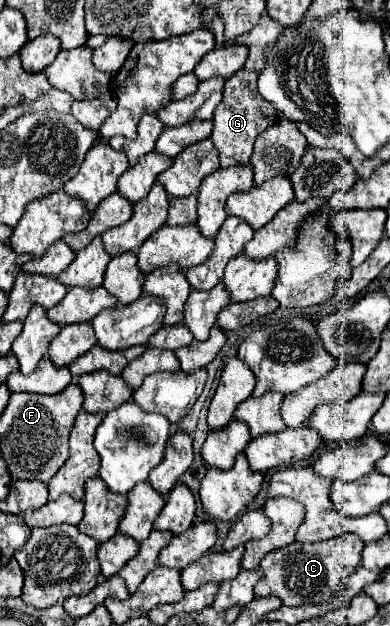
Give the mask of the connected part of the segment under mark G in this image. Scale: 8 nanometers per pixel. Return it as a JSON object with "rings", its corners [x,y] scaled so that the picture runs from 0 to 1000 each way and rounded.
{"rings":[[[613,112],[592,128],[577,131],[577,153],[572,163],[551,173],[551,188],[546,188],[546,211],[541,224],[562,243],[562,259],[567,268],[587,268],[603,262],[638,262],[638,252],[649,246],[649,227],[695,198],[710,195],[710,176],[700,166],[669,157],[659,147],[659,115],[633,115]]]}

